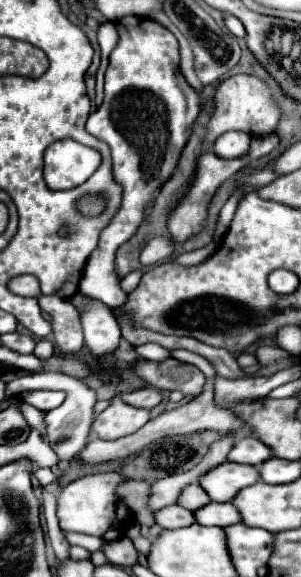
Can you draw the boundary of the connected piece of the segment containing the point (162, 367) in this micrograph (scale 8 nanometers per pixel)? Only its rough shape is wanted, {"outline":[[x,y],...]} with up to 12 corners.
{"outline":[[173,358],[139,360],[135,374],[147,386],[197,396],[201,370]]}

